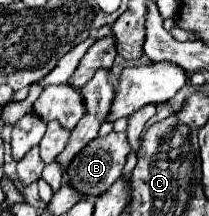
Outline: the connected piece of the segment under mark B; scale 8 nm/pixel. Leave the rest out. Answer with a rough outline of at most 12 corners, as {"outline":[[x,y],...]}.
{"outline":[[125,132],[95,138],[71,162],[67,182],[87,198],[109,190],[125,166]]}

